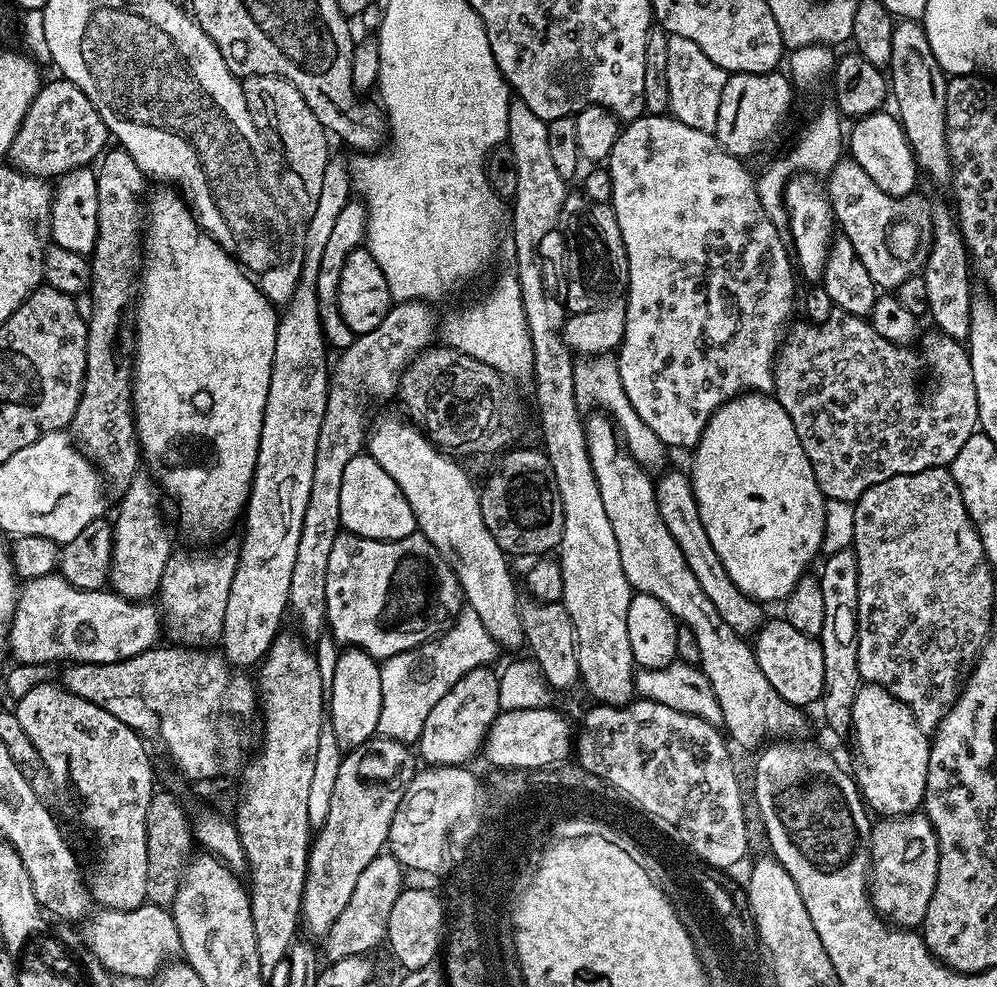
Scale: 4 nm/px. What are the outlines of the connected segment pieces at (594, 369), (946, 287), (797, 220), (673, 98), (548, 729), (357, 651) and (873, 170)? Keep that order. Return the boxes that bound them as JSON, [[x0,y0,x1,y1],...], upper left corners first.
[[574,354,666,470],[922,202,974,342],[784,174,834,282],[666,36,729,133],[482,706,574,769],[326,647,382,750],[846,110,918,197]]

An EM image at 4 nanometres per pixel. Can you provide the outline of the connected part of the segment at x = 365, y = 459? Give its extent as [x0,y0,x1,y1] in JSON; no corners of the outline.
[340,454,417,540]

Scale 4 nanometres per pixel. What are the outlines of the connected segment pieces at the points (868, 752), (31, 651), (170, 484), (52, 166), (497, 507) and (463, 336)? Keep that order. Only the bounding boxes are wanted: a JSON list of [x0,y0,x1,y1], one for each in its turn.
[[851,683,930,818],[8,572,163,665],[132,190,278,542],[6,77,110,180],[479,447,564,558],[451,275,532,378]]

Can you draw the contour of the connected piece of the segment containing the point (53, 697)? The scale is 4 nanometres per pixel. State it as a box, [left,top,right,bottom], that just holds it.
[14,682,154,912]

